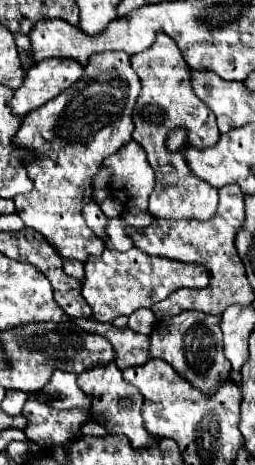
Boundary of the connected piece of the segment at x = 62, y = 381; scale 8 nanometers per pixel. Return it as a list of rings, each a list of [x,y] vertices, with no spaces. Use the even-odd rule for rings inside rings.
[[[56,370],[52,380],[48,382],[48,386],[44,390],[54,396],[48,404],[58,408],[58,410],[68,410],[68,408],[86,408],[86,410],[90,410],[90,406],[92,406],[92,398],[88,398],[88,394],[84,394],[78,388],[76,376],[72,372]]]

